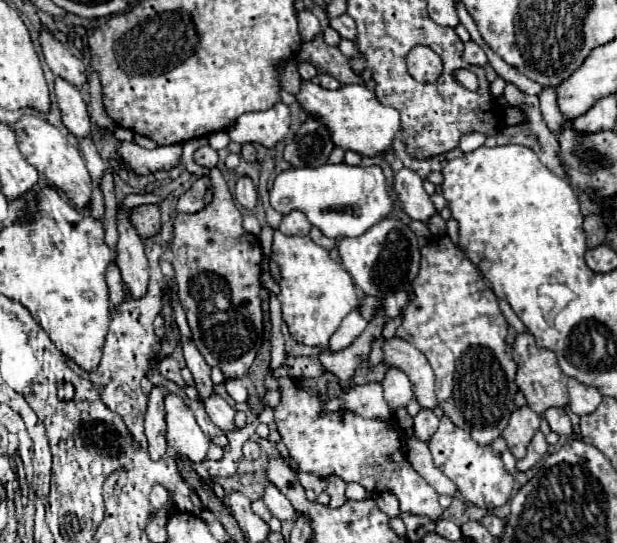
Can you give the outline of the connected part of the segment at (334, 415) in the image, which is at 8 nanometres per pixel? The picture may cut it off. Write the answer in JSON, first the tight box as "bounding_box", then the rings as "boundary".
{"bounding_box":[275,378,443,520],"boundary":[[[279,378],[281,400],[275,406],[275,424],[283,444],[293,456],[301,472],[315,476],[339,476],[343,482],[357,482],[369,494],[389,492],[399,500],[399,510],[417,516],[429,516],[439,520],[443,508],[439,506],[439,494],[415,472],[403,452],[403,438],[393,420],[363,418],[349,410],[323,412],[327,400],[319,398],[313,390],[301,388],[301,378]]]}

